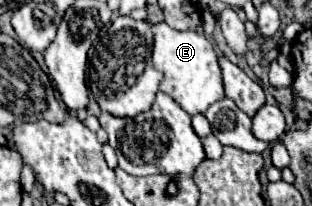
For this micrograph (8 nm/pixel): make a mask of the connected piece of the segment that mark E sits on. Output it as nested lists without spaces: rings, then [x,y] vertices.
[[[156,23],[154,31],[154,49],[152,63],[158,71],[164,73],[160,91],[170,95],[188,115],[206,113],[206,109],[224,97],[222,69],[218,63],[218,51],[214,43],[198,31],[176,31],[166,23]]]

